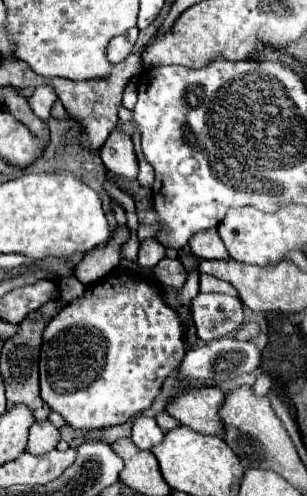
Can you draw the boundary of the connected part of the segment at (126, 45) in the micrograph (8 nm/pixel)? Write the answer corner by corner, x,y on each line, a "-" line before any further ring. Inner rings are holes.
130,28
124,34
116,36
110,44
108,44
108,58
112,64
122,62
134,48
134,42
138,38
138,28

